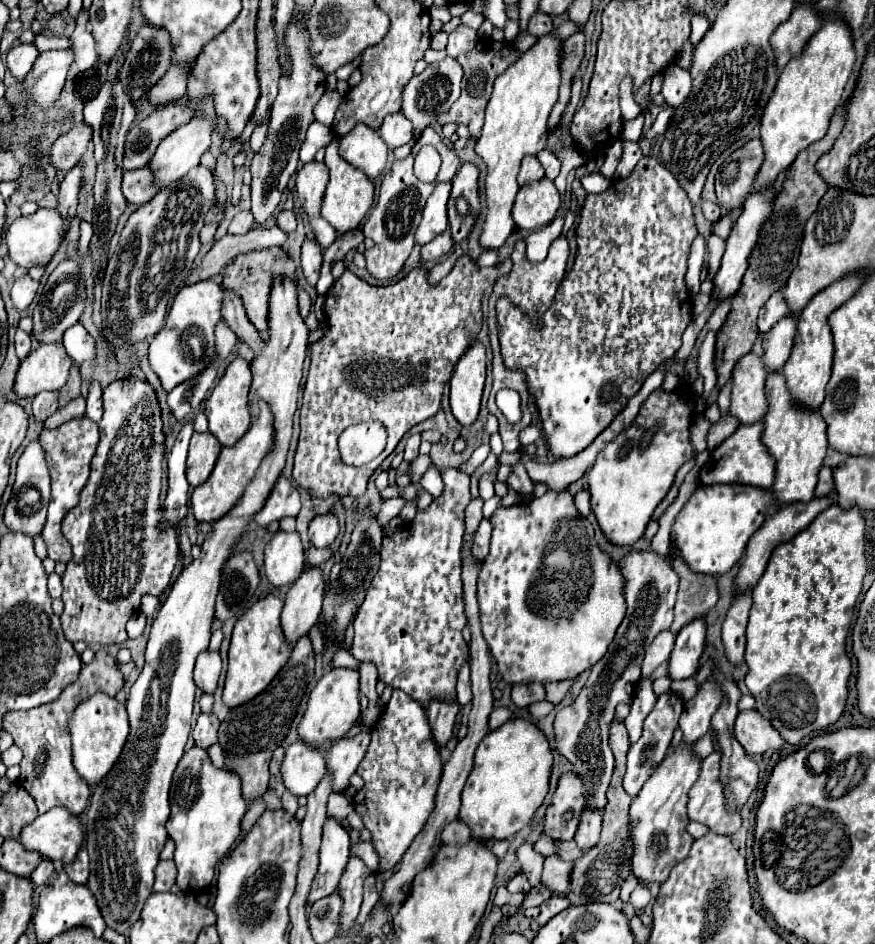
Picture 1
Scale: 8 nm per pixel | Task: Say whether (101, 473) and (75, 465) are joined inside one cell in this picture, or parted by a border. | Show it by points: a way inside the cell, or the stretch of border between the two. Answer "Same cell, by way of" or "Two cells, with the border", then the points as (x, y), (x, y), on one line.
Two cells, with the border (71, 547), (61, 531), (61, 523), (64, 516), (80, 503), (80, 494), (88, 481), (92, 458), (99, 444), (99, 423)

